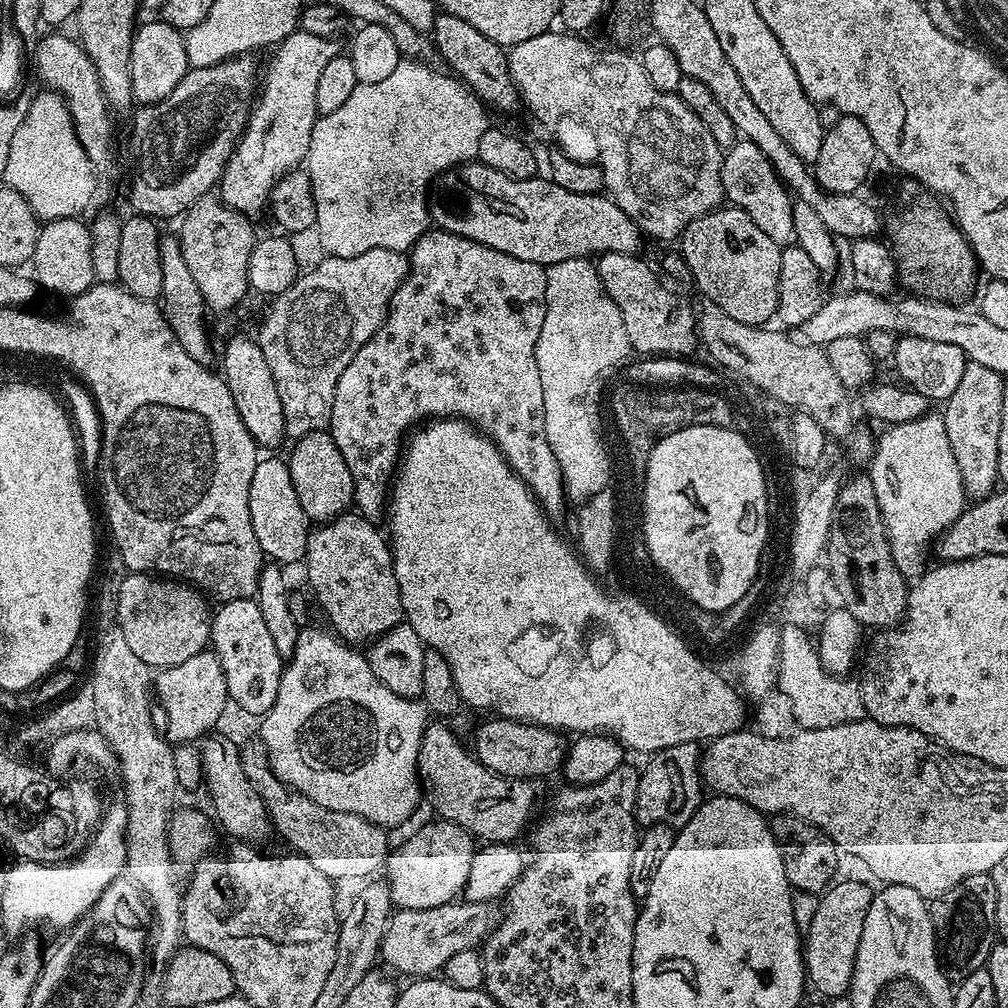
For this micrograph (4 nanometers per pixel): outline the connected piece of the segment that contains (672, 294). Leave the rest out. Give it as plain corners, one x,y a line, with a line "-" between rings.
603,252
595,261
596,273
614,306
622,314
631,351
641,357
687,357
698,348
697,309
692,309
678,293
667,288
656,272
639,255
630,252

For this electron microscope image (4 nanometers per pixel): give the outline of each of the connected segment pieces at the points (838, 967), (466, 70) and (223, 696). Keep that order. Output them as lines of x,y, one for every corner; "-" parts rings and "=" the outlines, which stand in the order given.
840,880
824,889
806,935
802,940
804,975
816,992
829,998
843,997
847,993
854,974
854,958
858,954
858,942
862,936
862,922
866,922
866,910
874,888
860,880
=
441,11
432,27
430,40
439,58
441,56
449,64
447,67
467,84
489,109
497,108
500,112
512,112
516,107
521,107
520,91
510,78
505,49
486,38
486,34
474,30
470,22
462,22
462,18
454,18
454,14
=
205,650
194,654
181,665
175,665
170,670
172,676
172,709
168,712
169,741
176,744
188,741
199,741
205,734
211,733
212,728
224,716
224,711
230,708
226,674
220,665
220,659
215,651

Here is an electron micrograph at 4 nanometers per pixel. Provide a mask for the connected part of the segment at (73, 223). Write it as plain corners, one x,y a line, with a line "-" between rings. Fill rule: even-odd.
79,217
49,220
41,227
30,261
30,268
36,271
34,279
41,289
46,288
60,296
71,298
81,296
97,283
92,253
92,229
82,221

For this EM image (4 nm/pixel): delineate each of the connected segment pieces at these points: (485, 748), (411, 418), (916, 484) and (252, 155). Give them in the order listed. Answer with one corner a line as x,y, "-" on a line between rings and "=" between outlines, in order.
488,718
485,724
476,728
472,736
471,751
478,763
494,774
506,779
539,781
539,776
548,776
551,772
559,773
564,763
566,740
557,729
544,728
541,724
528,724
524,720
506,720
503,718
=
429,230
412,245
410,249
410,267
408,276
398,286
398,290
392,299
392,305
388,307
388,316
378,326
378,330
354,354
350,366
342,370
342,378
338,378
338,386
334,390
334,408
327,422
327,427
332,433
338,450
342,450
342,458
346,458
346,466
350,466
350,478
354,480
354,494
352,495
355,507
359,515
376,518
386,508
386,497
390,492
390,485
398,471
398,465
402,460
402,449
406,444
406,437
417,426
423,425
429,418
459,418
467,420
473,428
484,433
496,443
496,449
506,458
506,462
526,482
526,486
532,491
541,508
549,517
556,515
566,505
564,493
564,479
558,458
546,438
546,426
544,425
544,407
542,406
542,377
538,374
538,362
536,361
536,343
538,334
542,334
542,322
546,318
546,274
545,265
534,262
522,262
522,258
514,258
510,254
502,254
485,244
474,242
470,238
462,238
458,234
=
929,414
914,422
894,424
885,432
888,433
875,441
875,451
870,459
872,485
878,500
878,510
882,512
884,525
888,531
894,562
905,577
916,578
925,567
924,559
928,556
928,543
931,540
933,543
964,513
966,497
962,486
962,474
958,470
958,462
954,462
950,438
946,438
943,415
=
297,30
275,45
276,53
258,88
258,103
220,176
218,195
224,203
245,214
267,209
272,187
307,157
310,134
318,119
318,77
330,58
342,52
335,43
335,39

